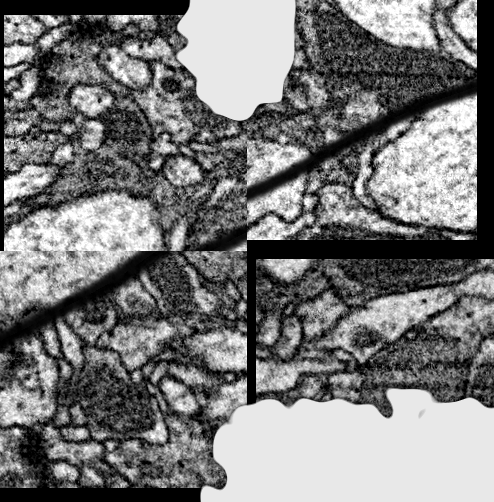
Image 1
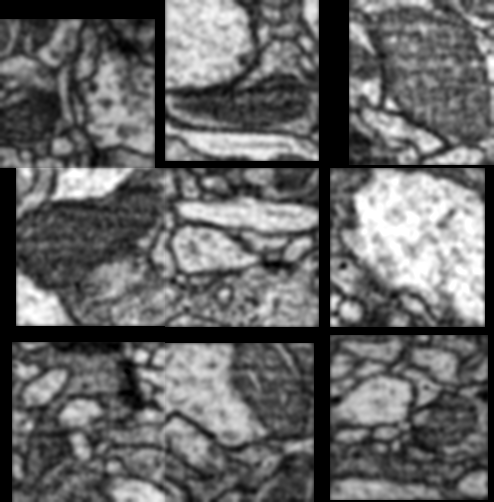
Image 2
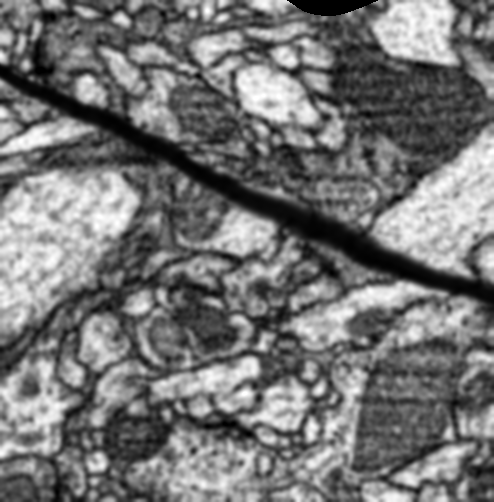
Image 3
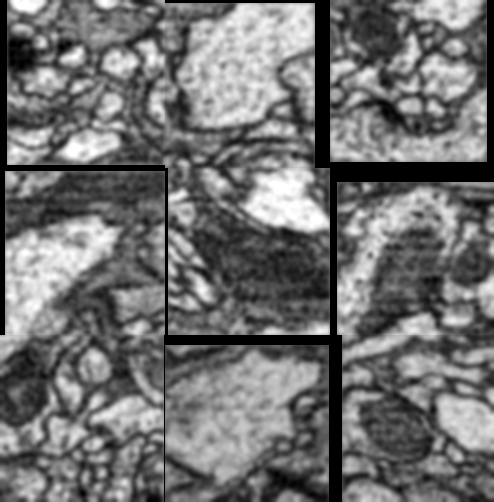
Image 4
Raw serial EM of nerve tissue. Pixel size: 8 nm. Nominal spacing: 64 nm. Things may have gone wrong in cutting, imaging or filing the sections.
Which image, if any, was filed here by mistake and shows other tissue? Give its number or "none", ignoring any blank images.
none

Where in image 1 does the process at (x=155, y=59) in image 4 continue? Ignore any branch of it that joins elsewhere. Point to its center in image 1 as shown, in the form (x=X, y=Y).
(x=132, y=73)

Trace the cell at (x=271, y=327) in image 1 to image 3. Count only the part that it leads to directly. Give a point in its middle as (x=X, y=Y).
(x=266, y=340)

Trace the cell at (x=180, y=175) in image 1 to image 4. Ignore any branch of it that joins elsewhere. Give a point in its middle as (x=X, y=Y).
(x=362, y=496)

